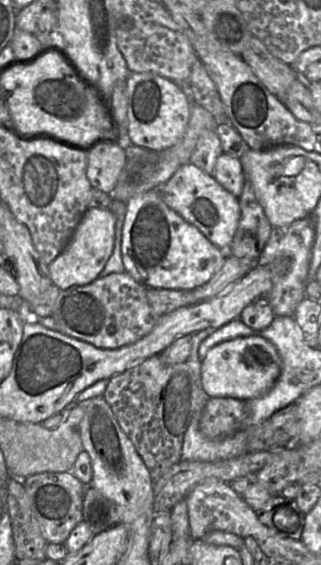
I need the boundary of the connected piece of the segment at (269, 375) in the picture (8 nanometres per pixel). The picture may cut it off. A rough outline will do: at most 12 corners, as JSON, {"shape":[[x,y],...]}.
{"shape":[[261,336],[212,347],[200,380],[210,397],[267,393],[281,360]]}

